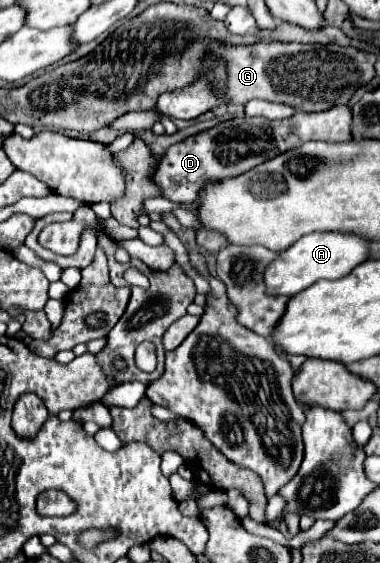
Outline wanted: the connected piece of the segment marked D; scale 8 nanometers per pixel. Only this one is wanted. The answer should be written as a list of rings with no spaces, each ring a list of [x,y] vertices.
[[[333,106],[325,112],[295,112],[291,118],[285,120],[267,120],[267,118],[233,118],[221,122],[205,132],[187,136],[185,140],[169,146],[165,154],[157,162],[155,170],[155,184],[161,190],[161,196],[177,202],[177,204],[191,204],[197,200],[197,192],[201,184],[209,178],[233,178],[239,176],[277,154],[293,150],[309,140],[321,142],[347,142],[349,140],[349,120],[351,108],[349,106]]]

